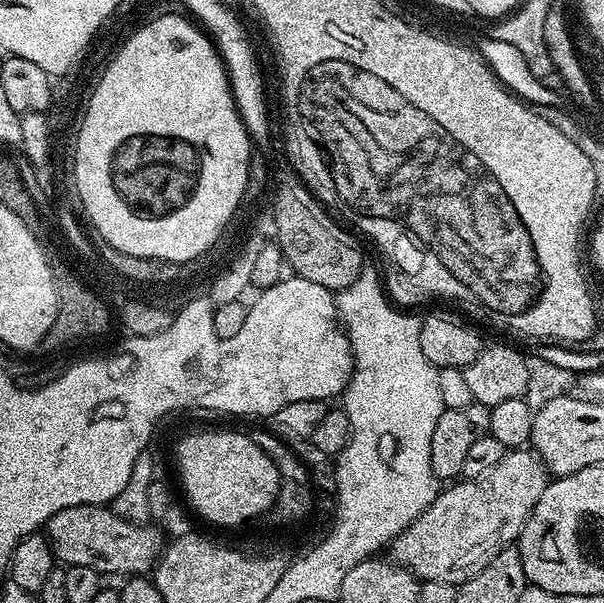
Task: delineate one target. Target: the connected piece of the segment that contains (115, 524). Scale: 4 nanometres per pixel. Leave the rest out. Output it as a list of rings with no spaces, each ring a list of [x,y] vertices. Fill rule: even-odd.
[[[74,506],[57,512],[47,521],[47,541],[64,567],[93,568],[101,576],[143,576],[154,571],[165,549],[165,537],[151,524],[131,522],[107,506]]]

